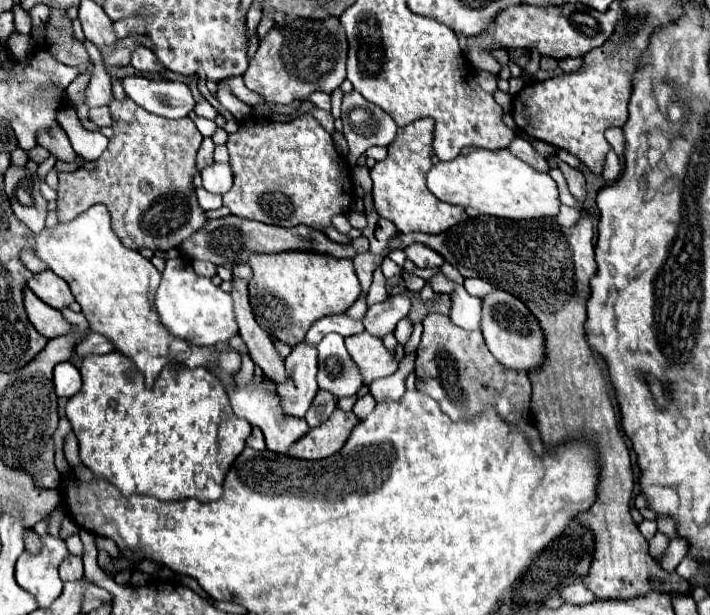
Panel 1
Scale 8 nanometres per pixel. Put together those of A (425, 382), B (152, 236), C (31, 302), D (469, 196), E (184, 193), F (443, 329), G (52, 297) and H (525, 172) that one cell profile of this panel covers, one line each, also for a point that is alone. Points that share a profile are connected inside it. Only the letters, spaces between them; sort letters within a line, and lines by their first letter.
A F
B E
C
D H
G

